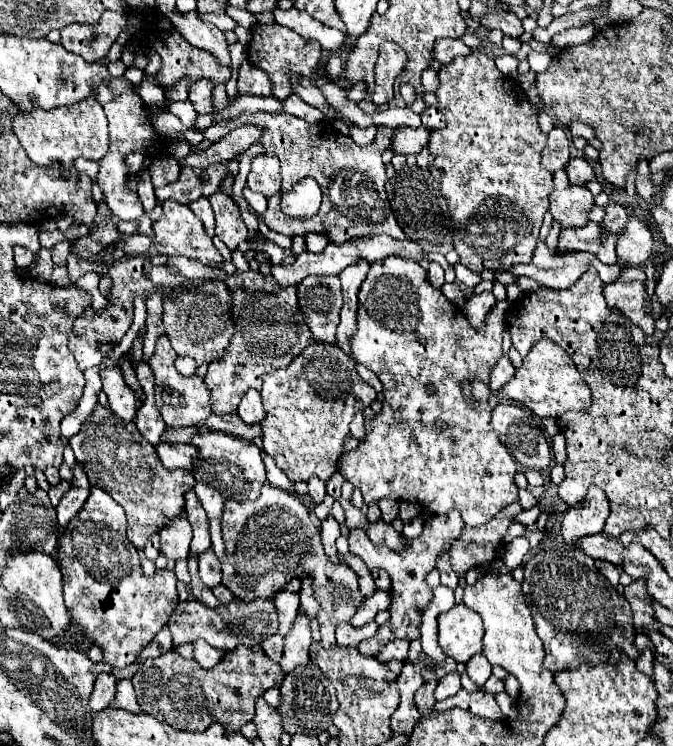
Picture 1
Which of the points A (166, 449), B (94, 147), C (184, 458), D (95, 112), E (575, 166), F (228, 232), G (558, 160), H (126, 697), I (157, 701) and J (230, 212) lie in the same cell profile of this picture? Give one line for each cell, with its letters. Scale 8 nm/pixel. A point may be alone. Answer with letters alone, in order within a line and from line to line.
A C
B D
E
F J
G
H
I

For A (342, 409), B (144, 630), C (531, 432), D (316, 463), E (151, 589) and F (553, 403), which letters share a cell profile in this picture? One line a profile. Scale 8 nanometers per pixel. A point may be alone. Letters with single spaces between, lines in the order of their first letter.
A D
B E
C
F

